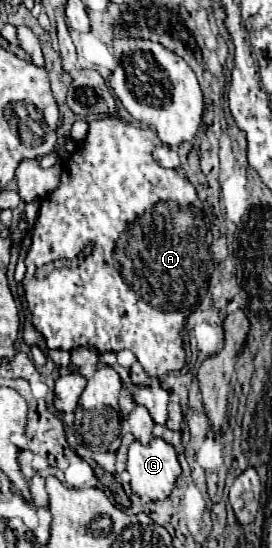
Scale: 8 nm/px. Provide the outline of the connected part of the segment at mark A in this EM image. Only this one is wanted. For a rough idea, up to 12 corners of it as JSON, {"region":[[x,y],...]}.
{"region":[[92,119],[24,291],[48,349],[180,371],[214,271],[156,133]]}

